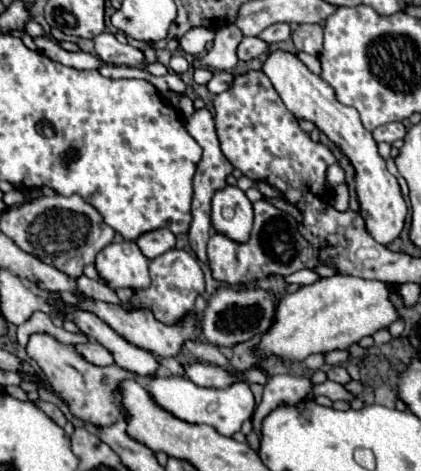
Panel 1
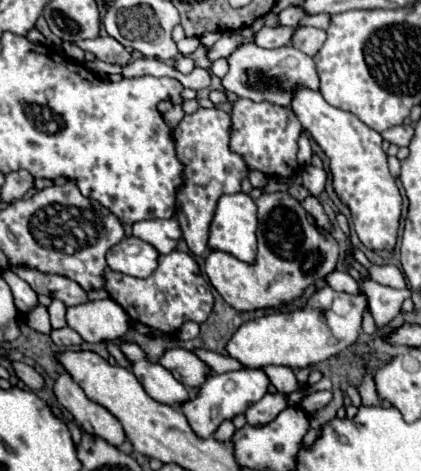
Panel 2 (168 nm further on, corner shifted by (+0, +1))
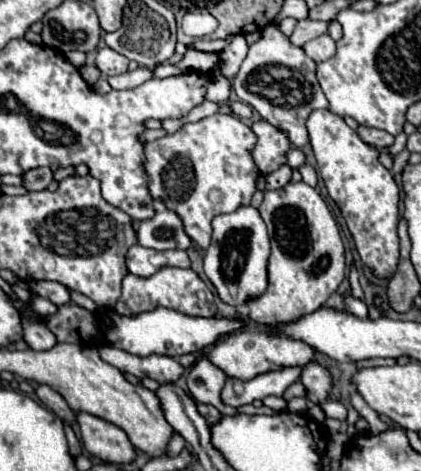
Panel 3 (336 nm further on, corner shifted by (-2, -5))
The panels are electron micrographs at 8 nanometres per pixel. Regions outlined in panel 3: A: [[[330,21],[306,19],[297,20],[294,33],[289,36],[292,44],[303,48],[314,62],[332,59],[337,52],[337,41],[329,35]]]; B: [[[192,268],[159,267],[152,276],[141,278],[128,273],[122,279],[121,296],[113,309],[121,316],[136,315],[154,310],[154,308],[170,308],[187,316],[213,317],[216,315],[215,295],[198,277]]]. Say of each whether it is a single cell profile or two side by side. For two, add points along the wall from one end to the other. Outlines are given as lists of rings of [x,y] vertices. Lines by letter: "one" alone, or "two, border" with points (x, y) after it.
A: two, border (328, 34), (318, 35), (301, 47)
B: one

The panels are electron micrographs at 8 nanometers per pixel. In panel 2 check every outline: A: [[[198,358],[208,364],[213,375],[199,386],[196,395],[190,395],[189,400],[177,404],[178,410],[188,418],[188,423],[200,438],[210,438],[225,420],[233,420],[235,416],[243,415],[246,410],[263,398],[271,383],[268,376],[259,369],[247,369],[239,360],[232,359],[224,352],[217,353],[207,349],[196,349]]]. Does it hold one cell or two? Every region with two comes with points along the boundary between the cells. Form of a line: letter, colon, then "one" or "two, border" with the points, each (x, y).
A: two, border (245, 368), (229, 371), (213, 374)

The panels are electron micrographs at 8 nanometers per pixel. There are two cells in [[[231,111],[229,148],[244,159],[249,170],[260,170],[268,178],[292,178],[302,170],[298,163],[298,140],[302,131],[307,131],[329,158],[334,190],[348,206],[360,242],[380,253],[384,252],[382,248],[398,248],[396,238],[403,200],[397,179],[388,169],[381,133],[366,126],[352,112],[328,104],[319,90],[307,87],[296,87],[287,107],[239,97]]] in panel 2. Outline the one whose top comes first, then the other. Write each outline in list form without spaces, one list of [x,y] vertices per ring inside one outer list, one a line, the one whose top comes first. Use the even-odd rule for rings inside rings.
[[[296,87],[288,107],[329,158],[334,190],[343,204],[348,206],[360,242],[380,253],[384,252],[382,248],[396,250],[403,200],[397,179],[388,169],[381,133],[366,126],[352,112],[328,104],[319,90]]]
[[[239,97],[232,104],[231,111],[229,148],[244,159],[249,170],[260,170],[268,178],[292,178],[294,173],[302,170],[302,165],[298,163],[298,140],[304,129],[288,106]]]

